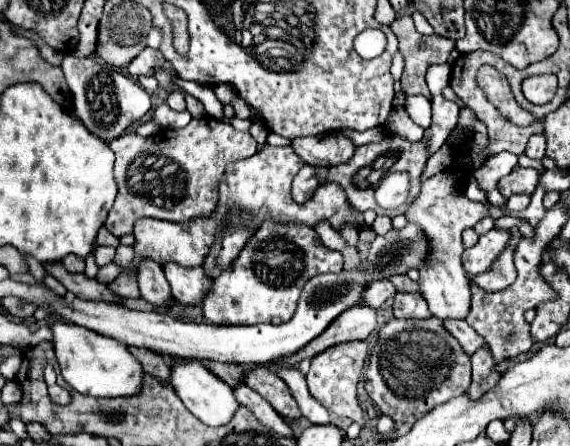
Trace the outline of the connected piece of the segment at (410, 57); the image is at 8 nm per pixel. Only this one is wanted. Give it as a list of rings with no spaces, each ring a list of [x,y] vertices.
[[[400,17],[396,19],[390,29],[400,41],[400,53],[404,55],[404,73],[402,73],[402,89],[406,95],[424,95],[426,99],[432,99],[428,85],[424,81],[424,75],[430,65],[434,63],[446,63],[450,51],[454,49],[452,41],[446,41],[446,37],[426,37],[420,35],[412,23],[412,17]]]

